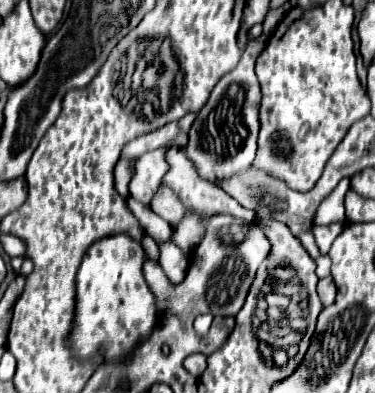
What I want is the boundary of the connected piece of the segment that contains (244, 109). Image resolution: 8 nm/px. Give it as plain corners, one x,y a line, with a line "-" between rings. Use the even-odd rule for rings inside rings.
260,35
258,39
252,39
248,47
244,49
240,63
234,71
230,71
218,85
214,87
208,103
198,113
192,129
190,129
190,141
186,145
186,155
196,165
196,171
202,179
208,179
216,183
222,177
230,177
230,173
238,173
246,169
256,155
256,139
260,131
258,111
260,111
260,85
254,73
254,63
260,51
266,45
266,37
-
212,121
212,137
208,123

